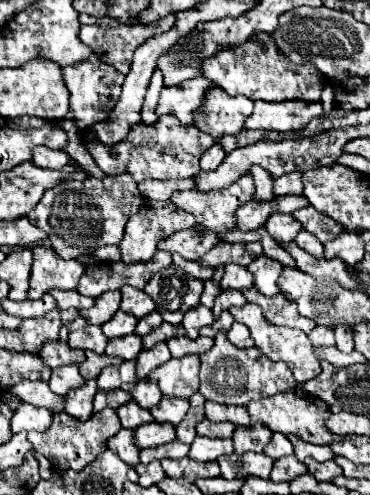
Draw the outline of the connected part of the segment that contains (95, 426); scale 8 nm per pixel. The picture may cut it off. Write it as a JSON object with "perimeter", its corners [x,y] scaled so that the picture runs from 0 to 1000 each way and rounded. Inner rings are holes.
{"perimeter":[[[308,826],[265,830],[227,855],[211,846],[195,846],[184,834],[146,834],[135,867],[114,871],[114,875],[97,875],[97,871],[76,875],[76,891],[86,895],[92,911],[114,915],[141,935],[146,947],[157,947],[157,952],[173,952],[173,947],[216,952],[238,935],[259,931],[286,911],[286,891],[297,883],[308,883],[324,867],[330,867],[330,859],[324,859],[324,846],[319,846]]]}

